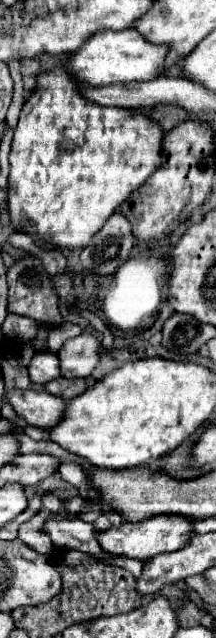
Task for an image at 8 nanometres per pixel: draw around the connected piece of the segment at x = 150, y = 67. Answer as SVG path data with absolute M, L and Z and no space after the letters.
M136 29L124 31L100 31L92 35L78 51L72 53L72 63L68 71L72 77L88 83L92 87L116 85L116 83L142 83L168 75L164 59L170 53L168 45L156 45L146 41Z

